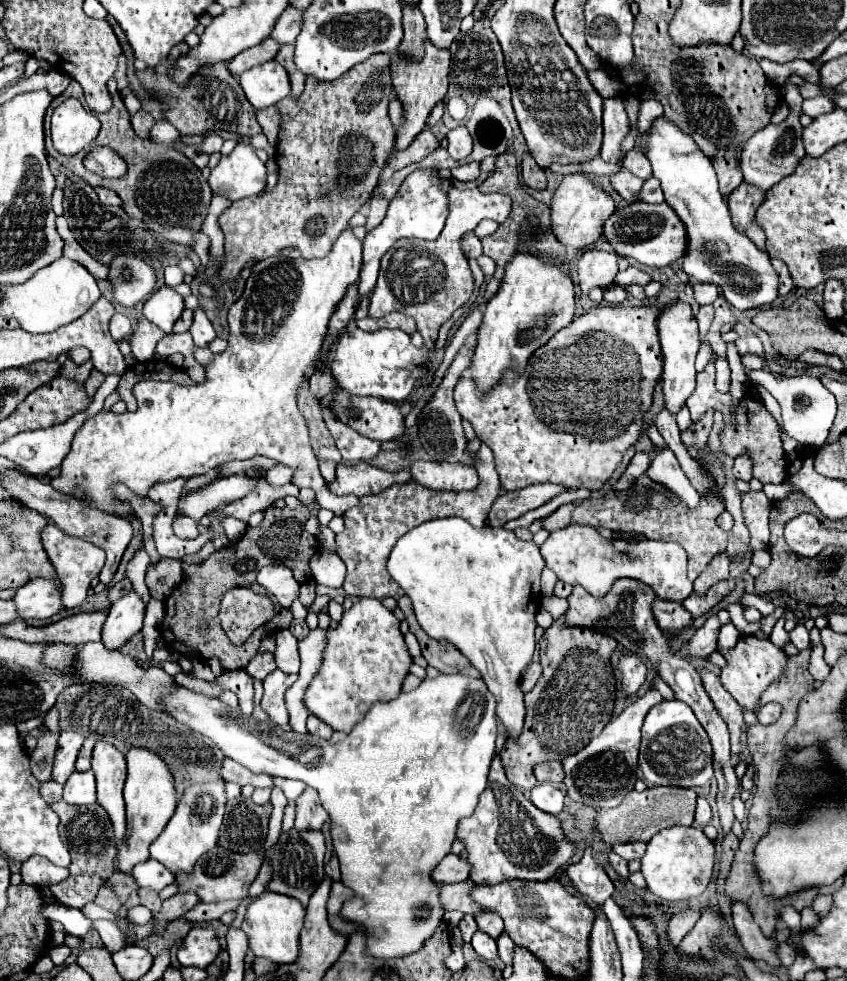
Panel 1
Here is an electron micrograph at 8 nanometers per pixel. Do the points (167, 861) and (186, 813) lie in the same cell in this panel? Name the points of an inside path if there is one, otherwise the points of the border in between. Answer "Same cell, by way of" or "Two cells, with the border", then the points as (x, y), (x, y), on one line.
Same cell, by way of (180, 837)

